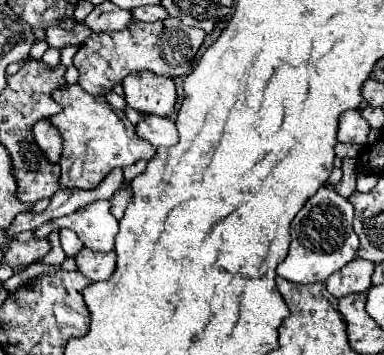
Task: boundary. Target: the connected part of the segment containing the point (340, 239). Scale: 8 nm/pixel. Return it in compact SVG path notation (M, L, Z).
M323 186L293 218L289 254L277 266L277 274L295 284L325 282L333 272L341 270L357 256L357 248L359 238L353 230L353 206L339 196L333 186Z

